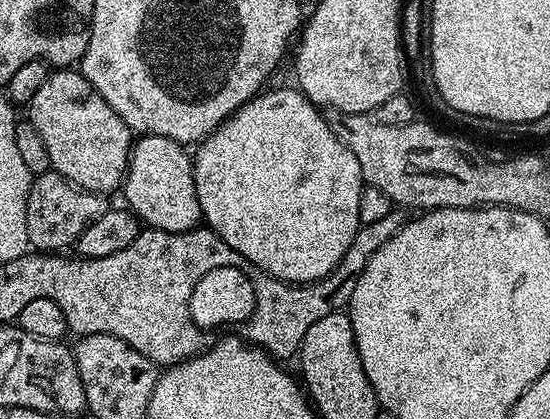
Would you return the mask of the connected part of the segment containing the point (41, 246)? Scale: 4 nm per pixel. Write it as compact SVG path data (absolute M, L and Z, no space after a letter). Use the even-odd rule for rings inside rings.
M52 171L36 174L27 195L27 235L29 244L37 251L65 251L76 246L79 235L99 219L109 208L110 202L100 193L78 189L66 177Z

